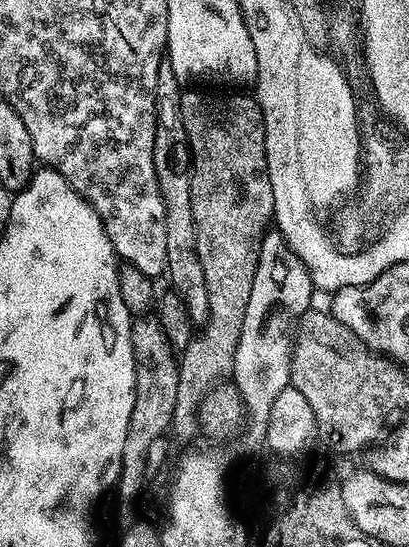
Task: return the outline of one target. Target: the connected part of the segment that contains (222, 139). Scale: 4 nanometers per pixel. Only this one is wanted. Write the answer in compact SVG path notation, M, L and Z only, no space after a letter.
M198 87L187 89L190 90L185 90L180 99L180 115L190 143L192 219L196 231L196 251L200 255L200 267L204 267L208 311L202 334L191 336L181 350L178 392L201 395L208 385L225 378L233 370L236 343L240 343L240 327L244 327L244 311L248 311L248 295L252 295L252 279L256 279L260 243L274 220L274 200L266 162L266 128L257 100L253 96L245 97L242 91L201 93Z

